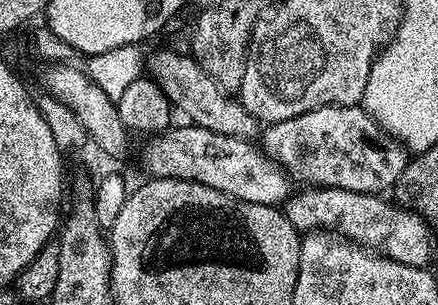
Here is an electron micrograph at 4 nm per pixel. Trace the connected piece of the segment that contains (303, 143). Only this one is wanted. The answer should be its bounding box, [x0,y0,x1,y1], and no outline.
[259,105,407,195]

